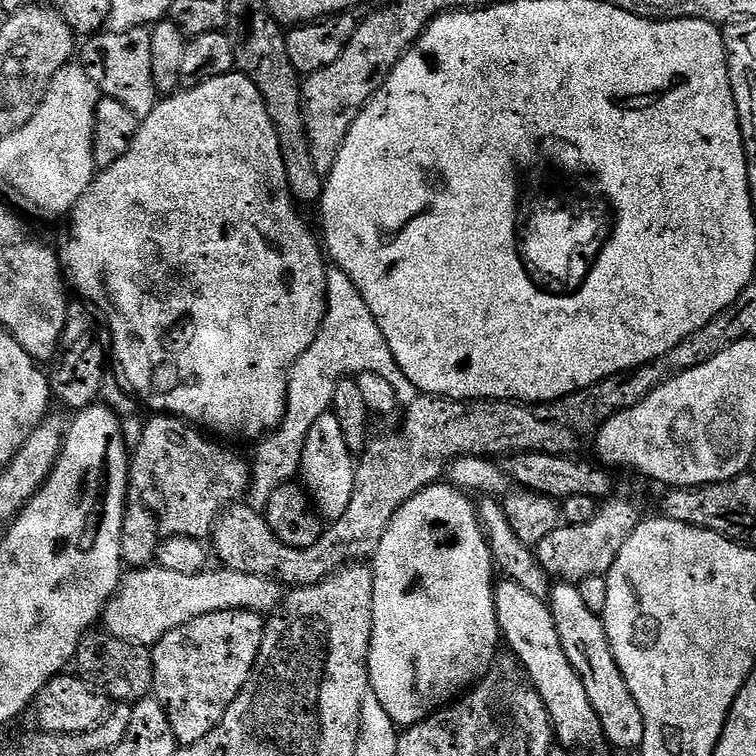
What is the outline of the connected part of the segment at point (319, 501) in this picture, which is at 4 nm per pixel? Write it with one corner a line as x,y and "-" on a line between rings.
333,411
324,412
310,428
303,444
300,480
313,502
317,513
328,522
337,520
350,506
350,497
356,481
354,454
346,446
341,423

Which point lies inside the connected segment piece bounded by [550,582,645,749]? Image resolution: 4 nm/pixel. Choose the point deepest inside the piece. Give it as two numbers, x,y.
585,638

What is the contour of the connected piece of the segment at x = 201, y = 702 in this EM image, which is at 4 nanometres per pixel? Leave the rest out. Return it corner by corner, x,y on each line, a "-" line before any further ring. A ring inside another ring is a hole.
223,609
196,616
177,628
168,630
156,644
151,645
152,692
164,707
166,718
181,745
192,744
219,724
229,705
242,690
252,673
258,650
264,637
265,617
246,609

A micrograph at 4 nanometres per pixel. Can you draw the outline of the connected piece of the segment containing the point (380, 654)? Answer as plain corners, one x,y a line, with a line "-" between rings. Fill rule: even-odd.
451,482
421,487
400,507
398,514
394,514
374,557
368,683
370,691
386,706
397,726
411,726
427,720
465,690
479,685
483,681
480,679
491,670
500,644
502,648
492,580
492,548
477,505
472,505
471,498
467,491

